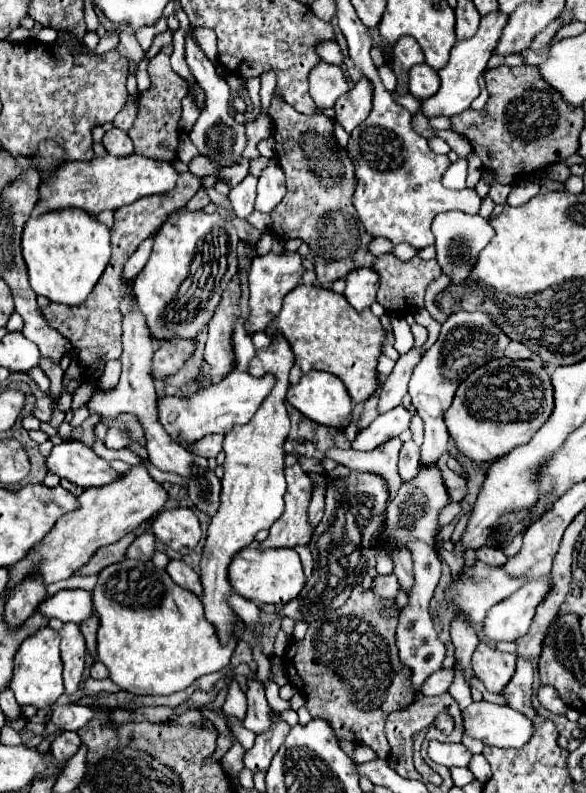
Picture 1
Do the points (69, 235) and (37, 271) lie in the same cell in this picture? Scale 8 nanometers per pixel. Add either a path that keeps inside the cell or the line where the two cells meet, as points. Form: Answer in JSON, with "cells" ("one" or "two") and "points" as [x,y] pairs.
{"cells":"one","points":[[61,256]]}

